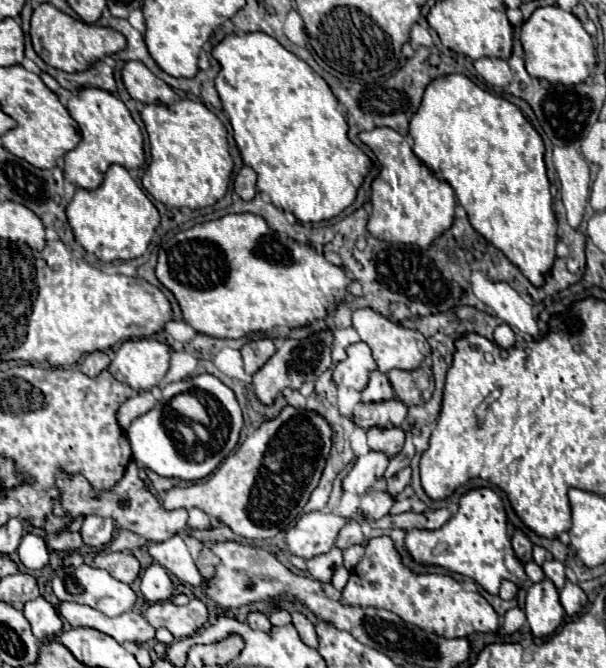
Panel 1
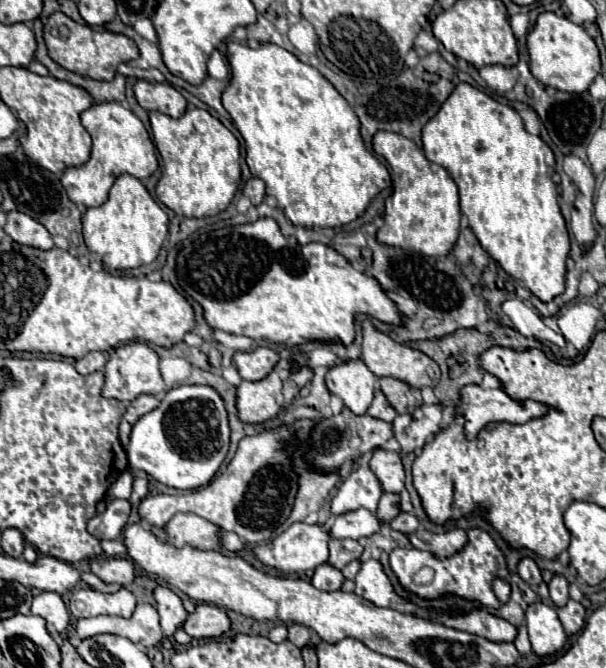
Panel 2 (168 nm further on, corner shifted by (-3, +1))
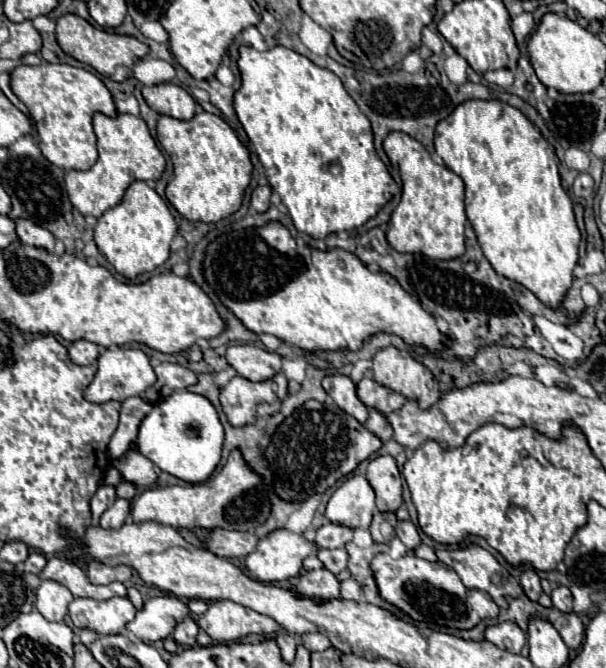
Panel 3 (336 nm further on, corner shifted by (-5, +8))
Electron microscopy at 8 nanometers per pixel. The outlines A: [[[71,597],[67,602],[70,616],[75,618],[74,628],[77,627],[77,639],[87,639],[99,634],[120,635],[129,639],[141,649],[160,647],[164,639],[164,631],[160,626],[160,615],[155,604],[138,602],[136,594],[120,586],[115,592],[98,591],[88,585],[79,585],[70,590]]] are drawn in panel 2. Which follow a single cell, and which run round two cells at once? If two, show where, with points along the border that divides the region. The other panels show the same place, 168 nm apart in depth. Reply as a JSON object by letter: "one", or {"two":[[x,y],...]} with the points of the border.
{"A":{"two":[[138,602],[128,617],[98,614],[95,616],[79,617],[76,620]]}}

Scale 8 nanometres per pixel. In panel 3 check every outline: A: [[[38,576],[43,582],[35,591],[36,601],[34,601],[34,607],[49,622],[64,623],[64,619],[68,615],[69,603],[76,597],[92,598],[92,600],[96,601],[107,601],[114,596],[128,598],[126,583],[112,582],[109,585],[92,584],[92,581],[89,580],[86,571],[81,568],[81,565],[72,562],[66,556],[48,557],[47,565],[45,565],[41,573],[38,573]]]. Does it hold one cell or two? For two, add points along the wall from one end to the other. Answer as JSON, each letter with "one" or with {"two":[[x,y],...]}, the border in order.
{"A":{"two":[[42,580],[53,579],[62,583],[76,596]]}}

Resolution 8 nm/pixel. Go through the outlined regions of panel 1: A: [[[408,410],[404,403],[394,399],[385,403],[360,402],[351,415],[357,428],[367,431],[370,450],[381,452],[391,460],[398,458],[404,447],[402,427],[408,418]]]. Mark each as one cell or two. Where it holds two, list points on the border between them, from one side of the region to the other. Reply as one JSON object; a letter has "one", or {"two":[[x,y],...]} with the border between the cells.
{"A":{"two":[[401,428],[399,426],[381,429],[379,427],[370,427],[367,431]]}}

